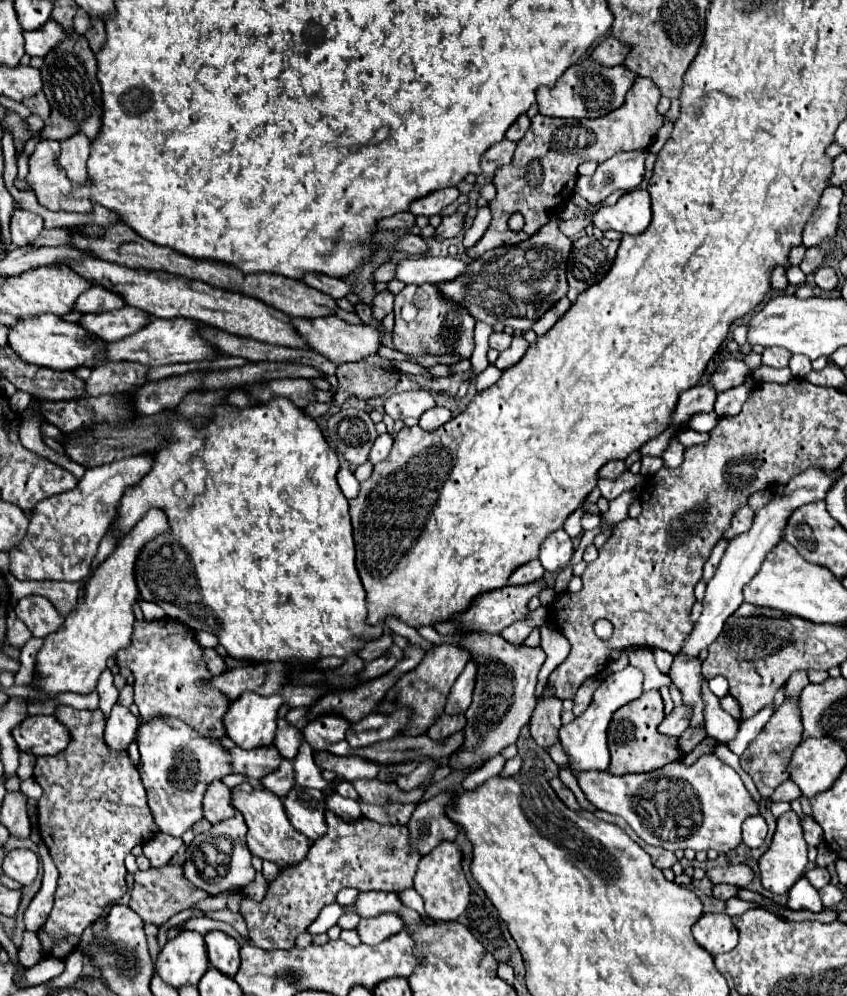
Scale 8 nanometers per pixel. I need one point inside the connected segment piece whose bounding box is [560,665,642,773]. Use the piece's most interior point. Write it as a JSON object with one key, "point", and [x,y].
{"point":[584,740]}

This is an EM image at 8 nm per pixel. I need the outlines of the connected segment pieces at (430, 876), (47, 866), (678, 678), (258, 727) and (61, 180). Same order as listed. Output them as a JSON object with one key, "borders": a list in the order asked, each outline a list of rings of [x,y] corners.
{"borders":[[[[440,843],[430,855],[424,855],[418,863],[414,877],[414,889],[424,899],[426,917],[432,921],[456,921],[470,903],[470,885],[460,867],[462,853],[456,843]]],[[[44,843],[38,845],[38,855],[40,855],[44,873],[42,873],[40,891],[34,895],[32,903],[24,911],[24,923],[26,923],[28,931],[38,931],[46,923],[46,919],[52,911],[52,905],[54,905],[54,893],[56,893],[56,881],[58,881],[58,869],[54,867],[52,857]]],[[[676,657],[668,675],[670,675],[672,683],[682,691],[684,703],[694,707],[694,715],[690,719],[690,725],[692,727],[704,725],[704,715],[702,715],[704,703],[700,699],[700,677],[702,677],[700,675],[700,661],[698,659],[686,661],[684,657]]],[[[242,695],[242,699],[230,703],[224,715],[226,737],[242,749],[272,745],[278,729],[276,713],[280,705],[282,699],[278,699],[278,695]]],[[[38,143],[30,155],[30,173],[26,181],[32,185],[32,191],[38,197],[38,203],[50,211],[76,211],[90,213],[92,201],[76,201],[70,197],[72,181],[66,171],[58,167],[60,143]]]]}

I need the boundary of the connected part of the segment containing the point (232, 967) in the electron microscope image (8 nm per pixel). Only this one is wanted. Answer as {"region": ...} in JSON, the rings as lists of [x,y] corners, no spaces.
{"region":[[[210,931],[204,935],[206,947],[208,947],[208,959],[210,965],[222,971],[228,977],[234,977],[240,969],[240,943],[222,933],[222,931]]]}

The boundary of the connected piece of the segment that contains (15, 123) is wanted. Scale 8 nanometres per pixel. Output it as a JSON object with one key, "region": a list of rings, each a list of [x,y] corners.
{"region":[[[8,113],[6,119],[2,121],[2,125],[4,125],[4,129],[10,127],[14,139],[16,139],[16,141],[14,141],[14,143],[16,143],[16,151],[22,151],[26,139],[32,137],[32,133],[28,133],[28,125],[26,125],[26,121],[20,119],[16,113]]]}

